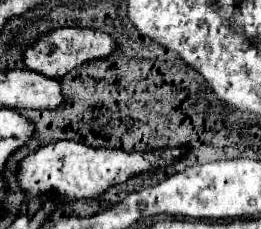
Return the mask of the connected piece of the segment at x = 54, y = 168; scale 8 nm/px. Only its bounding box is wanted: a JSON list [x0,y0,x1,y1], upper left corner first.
[18,141,184,199]

